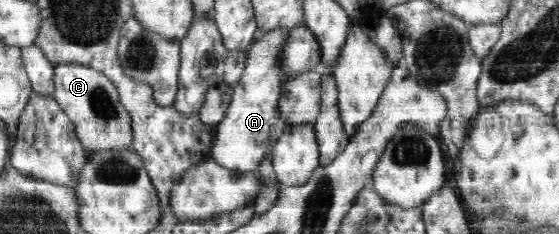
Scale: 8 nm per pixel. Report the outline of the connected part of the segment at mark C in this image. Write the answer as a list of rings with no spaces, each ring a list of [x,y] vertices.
[[[64,64],[54,67],[53,97],[74,123],[75,134],[90,152],[129,150],[133,142],[132,119],[121,104],[119,92],[103,72],[84,64]]]

